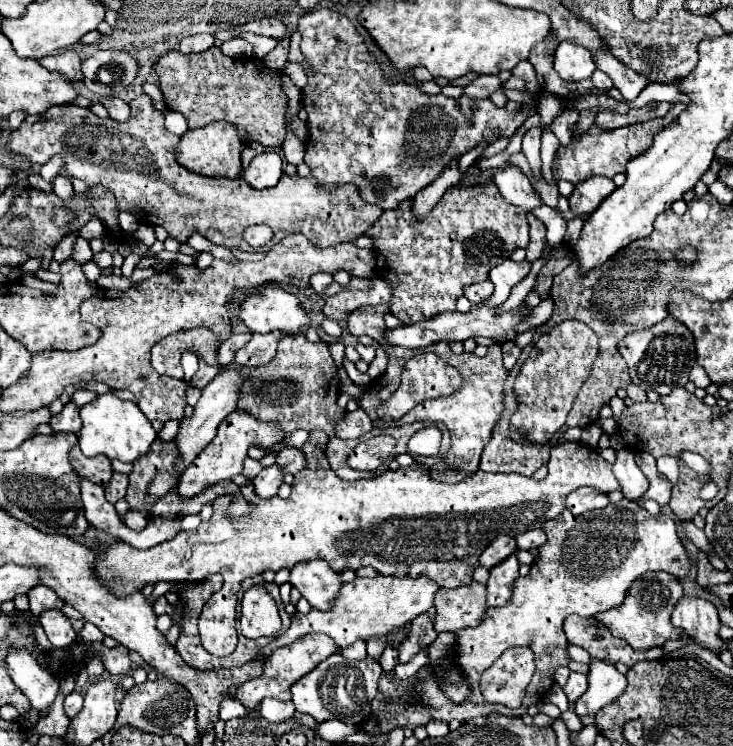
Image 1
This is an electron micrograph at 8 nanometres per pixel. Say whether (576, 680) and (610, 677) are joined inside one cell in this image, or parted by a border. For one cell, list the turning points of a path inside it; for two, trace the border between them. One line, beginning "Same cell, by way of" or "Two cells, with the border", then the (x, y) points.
Two cells, with the border (575, 703), (577, 702), (577, 699), (579, 699), (579, 697), (581, 697), (581, 695), (583, 695), (583, 693), (588, 689), (587, 675)

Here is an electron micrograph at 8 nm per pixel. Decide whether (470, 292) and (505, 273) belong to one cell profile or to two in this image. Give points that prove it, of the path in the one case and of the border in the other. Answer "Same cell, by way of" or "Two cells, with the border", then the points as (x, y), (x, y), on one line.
Two cells, with the border (472, 304), (479, 304), (485, 302), (493, 294), (494, 285), (493, 282), (488, 278)

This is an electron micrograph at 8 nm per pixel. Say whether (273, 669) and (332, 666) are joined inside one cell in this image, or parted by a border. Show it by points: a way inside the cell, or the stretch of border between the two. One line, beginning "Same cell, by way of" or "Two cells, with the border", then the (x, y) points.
Two cells, with the border (292, 701), (291, 687), (299, 679), (307, 675), (307, 673), (313, 671), (321, 661), (338, 652)

